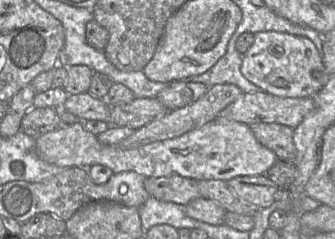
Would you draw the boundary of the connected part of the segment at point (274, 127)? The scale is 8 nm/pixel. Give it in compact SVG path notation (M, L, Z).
M254 123L249 126L257 141L272 150L278 159L294 163L297 156L294 129L278 123Z

